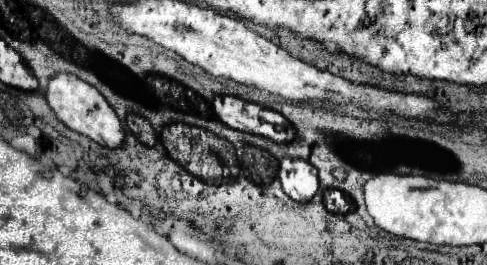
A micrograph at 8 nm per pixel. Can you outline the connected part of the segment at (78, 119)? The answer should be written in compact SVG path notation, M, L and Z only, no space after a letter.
M54 73L48 79L48 87L46 87L44 95L46 95L48 105L56 113L56 117L66 127L90 137L92 141L96 141L102 147L118 147L118 145L122 145L122 141L124 141L124 125L120 123L114 109L108 105L104 95L94 85L82 81L80 77L74 77L70 73Z

